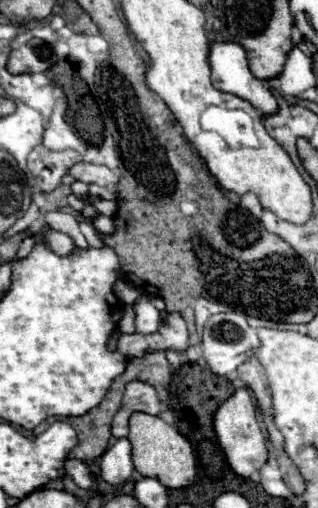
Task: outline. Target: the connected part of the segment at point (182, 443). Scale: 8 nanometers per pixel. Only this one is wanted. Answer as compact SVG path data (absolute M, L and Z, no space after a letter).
M136 412L130 416L130 434L132 442L132 460L136 470L142 476L156 478L166 488L186 488L196 478L196 460L192 454L192 446L186 436L182 436L174 426L164 422L158 416Z

